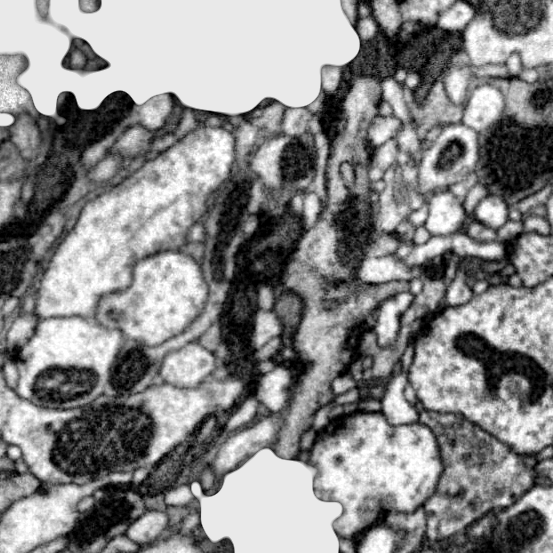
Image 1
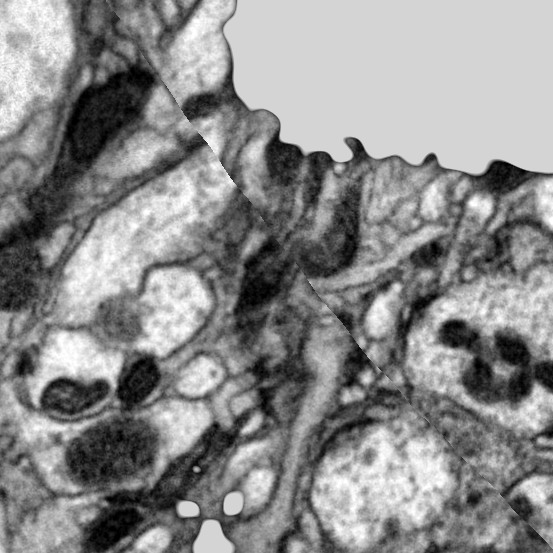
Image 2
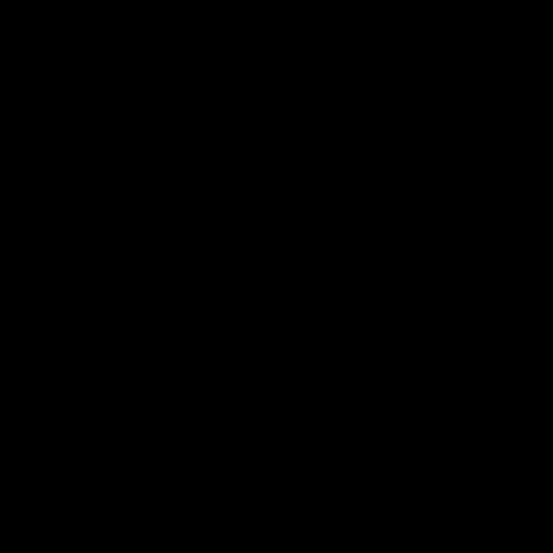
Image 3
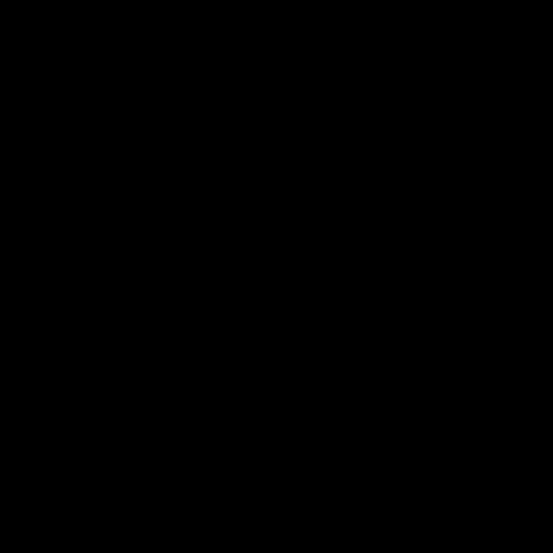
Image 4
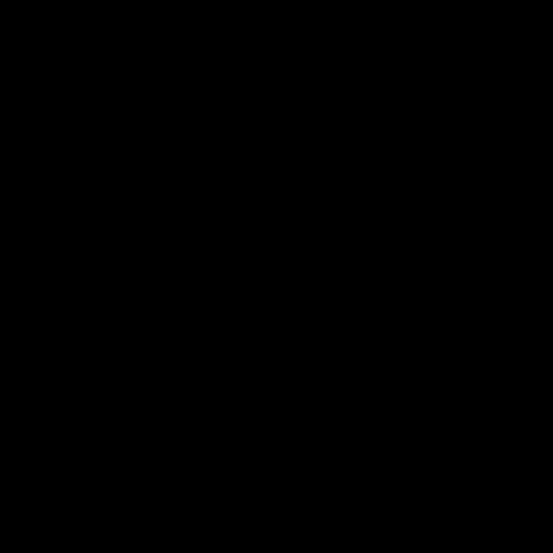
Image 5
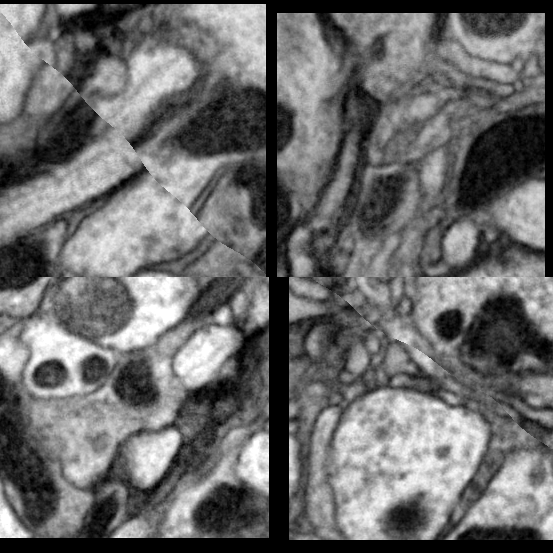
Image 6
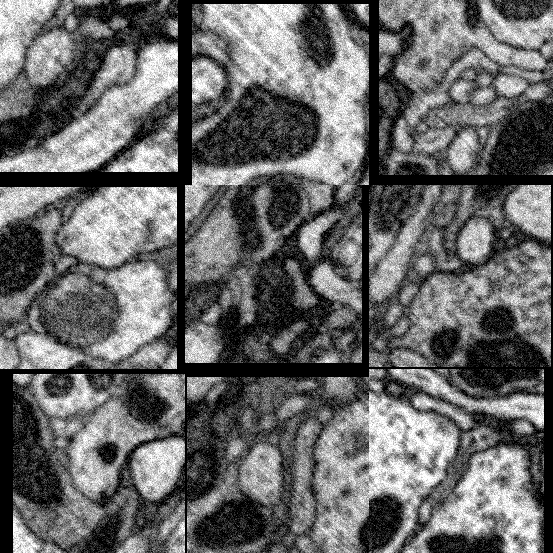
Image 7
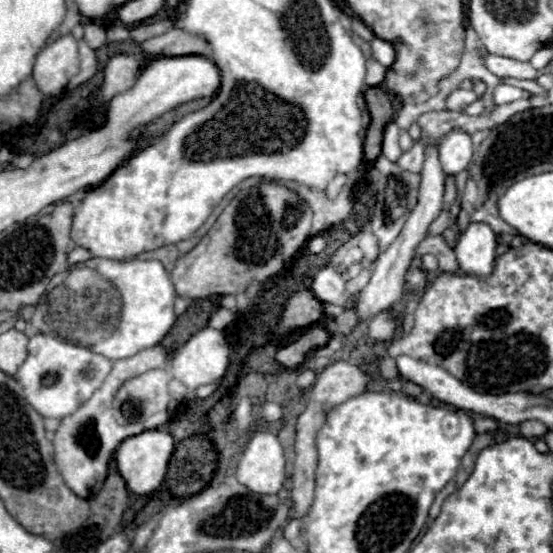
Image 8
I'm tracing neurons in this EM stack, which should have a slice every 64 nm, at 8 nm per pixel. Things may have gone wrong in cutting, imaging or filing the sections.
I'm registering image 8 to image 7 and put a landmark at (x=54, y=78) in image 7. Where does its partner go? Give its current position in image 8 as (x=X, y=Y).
(x=61, y=91)

